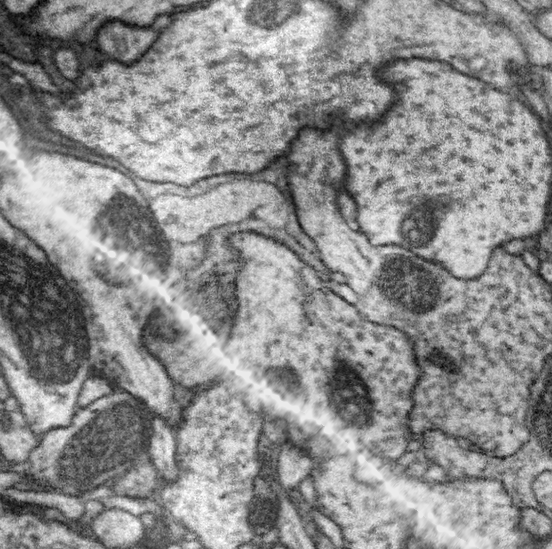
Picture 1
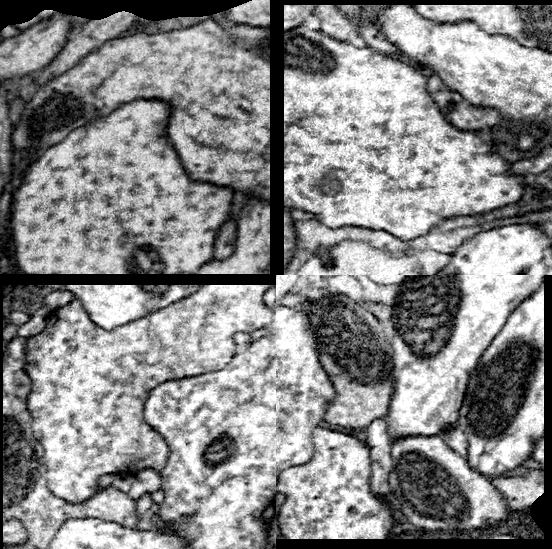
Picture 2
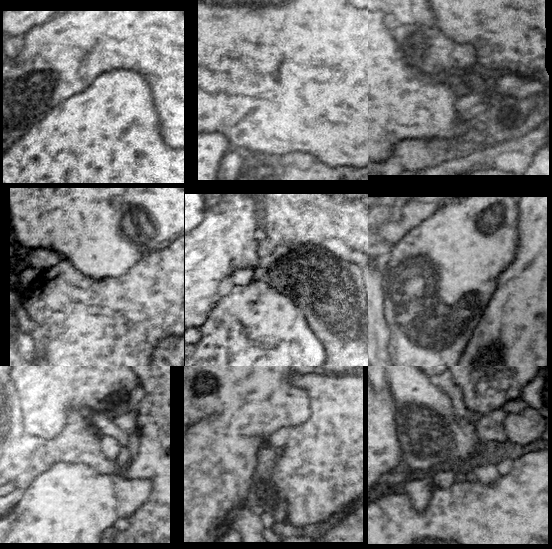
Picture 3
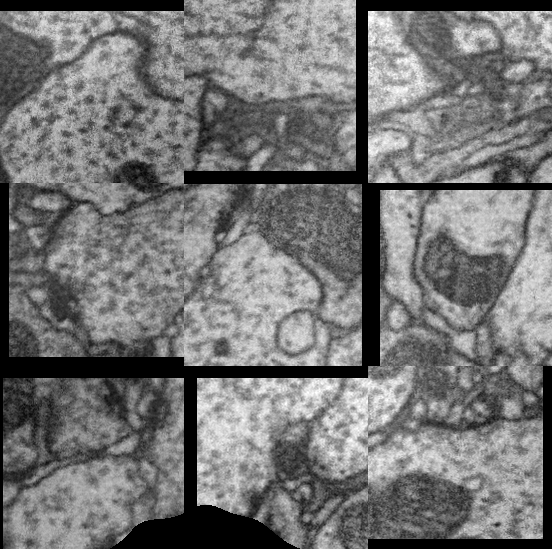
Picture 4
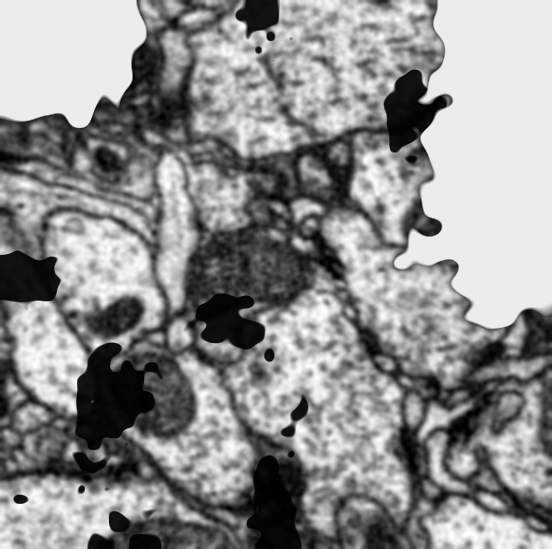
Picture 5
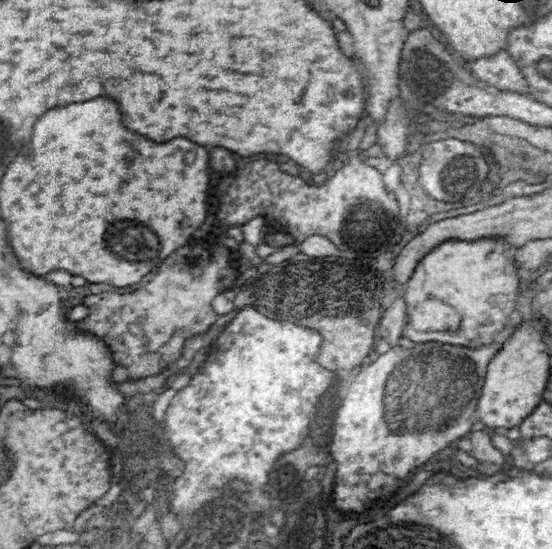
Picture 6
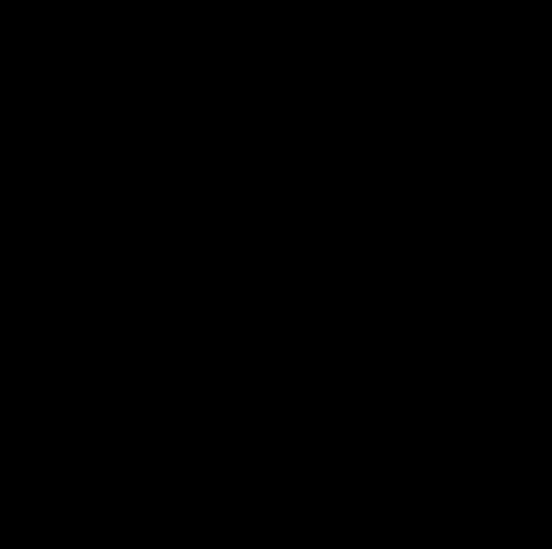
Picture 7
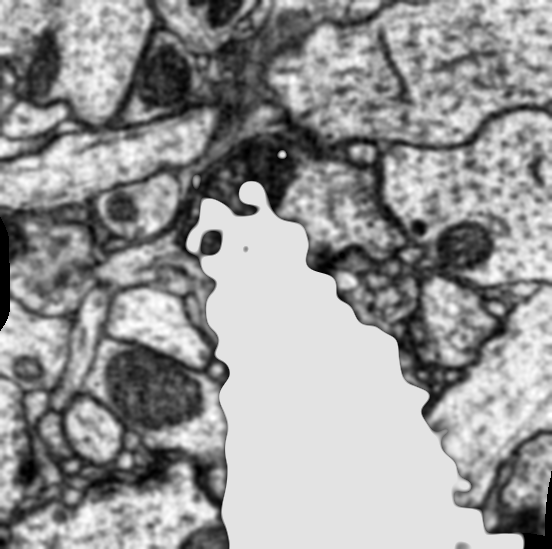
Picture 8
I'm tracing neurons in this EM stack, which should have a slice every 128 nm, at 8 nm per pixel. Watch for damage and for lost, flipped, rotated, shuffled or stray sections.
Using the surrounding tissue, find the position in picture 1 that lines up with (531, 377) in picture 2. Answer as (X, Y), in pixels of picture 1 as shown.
(17, 318)

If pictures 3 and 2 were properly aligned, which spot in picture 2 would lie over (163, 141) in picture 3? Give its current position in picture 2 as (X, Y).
(177, 177)

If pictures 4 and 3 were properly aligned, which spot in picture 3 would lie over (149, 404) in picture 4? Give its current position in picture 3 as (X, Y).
(122, 431)

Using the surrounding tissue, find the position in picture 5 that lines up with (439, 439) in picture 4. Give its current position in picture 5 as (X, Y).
(114, 494)

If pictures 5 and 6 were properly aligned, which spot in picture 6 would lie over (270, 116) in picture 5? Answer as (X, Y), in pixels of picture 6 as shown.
(293, 129)

